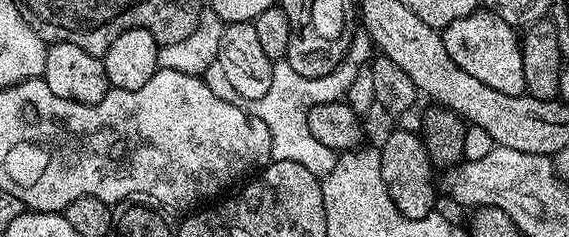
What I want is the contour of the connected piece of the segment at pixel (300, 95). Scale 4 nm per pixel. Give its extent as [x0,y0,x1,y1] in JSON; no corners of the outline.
[257,28,375,148]

